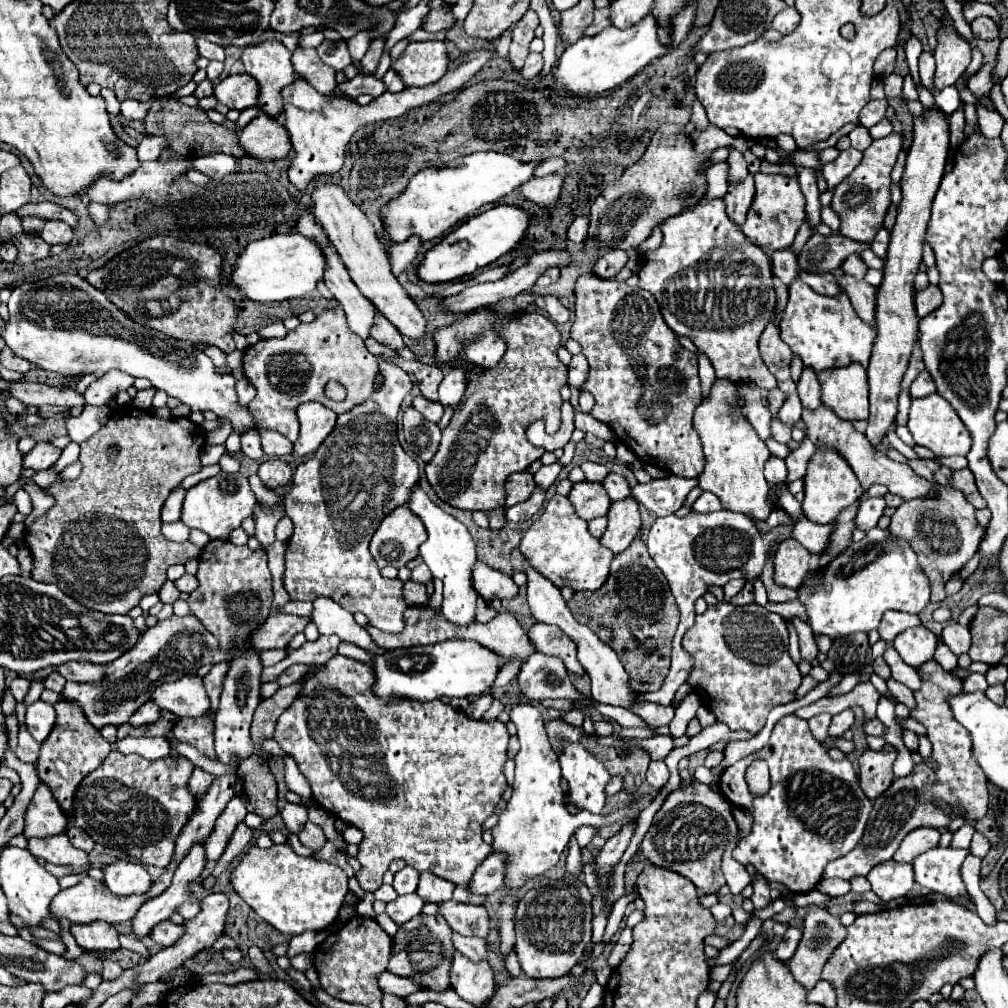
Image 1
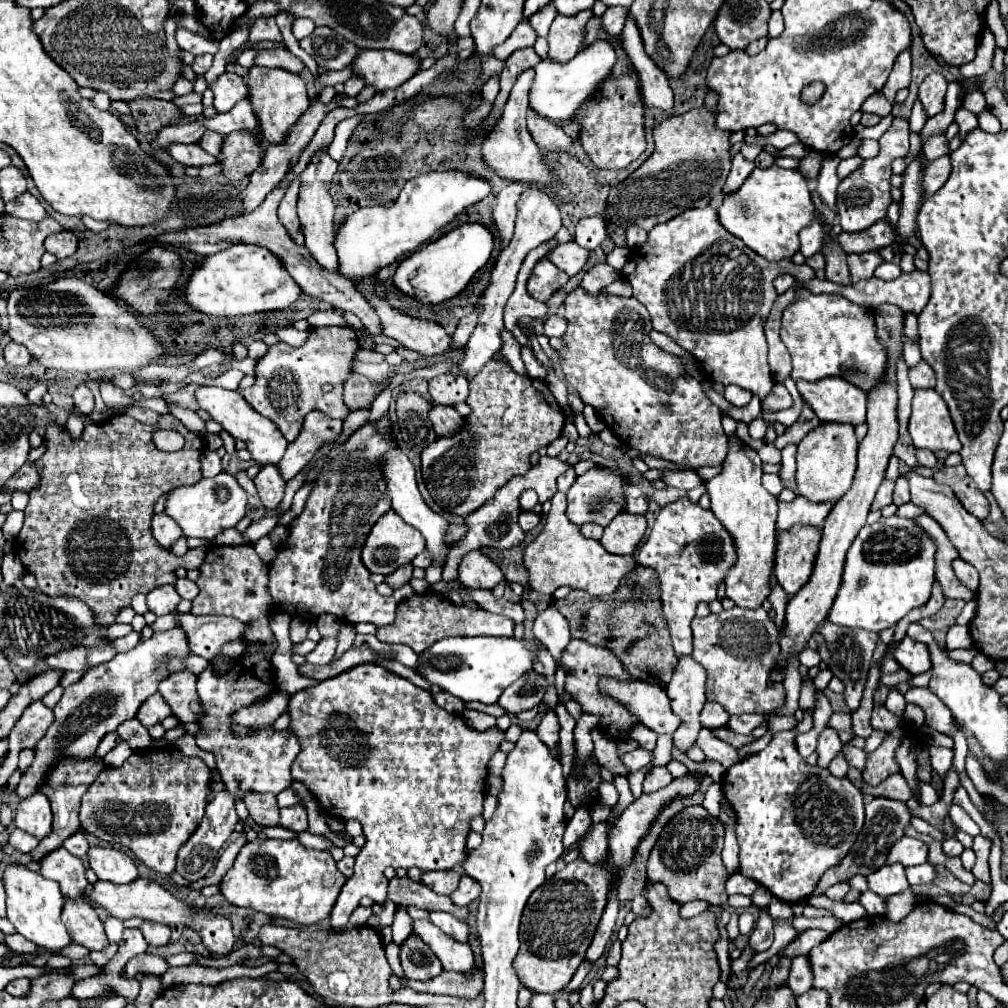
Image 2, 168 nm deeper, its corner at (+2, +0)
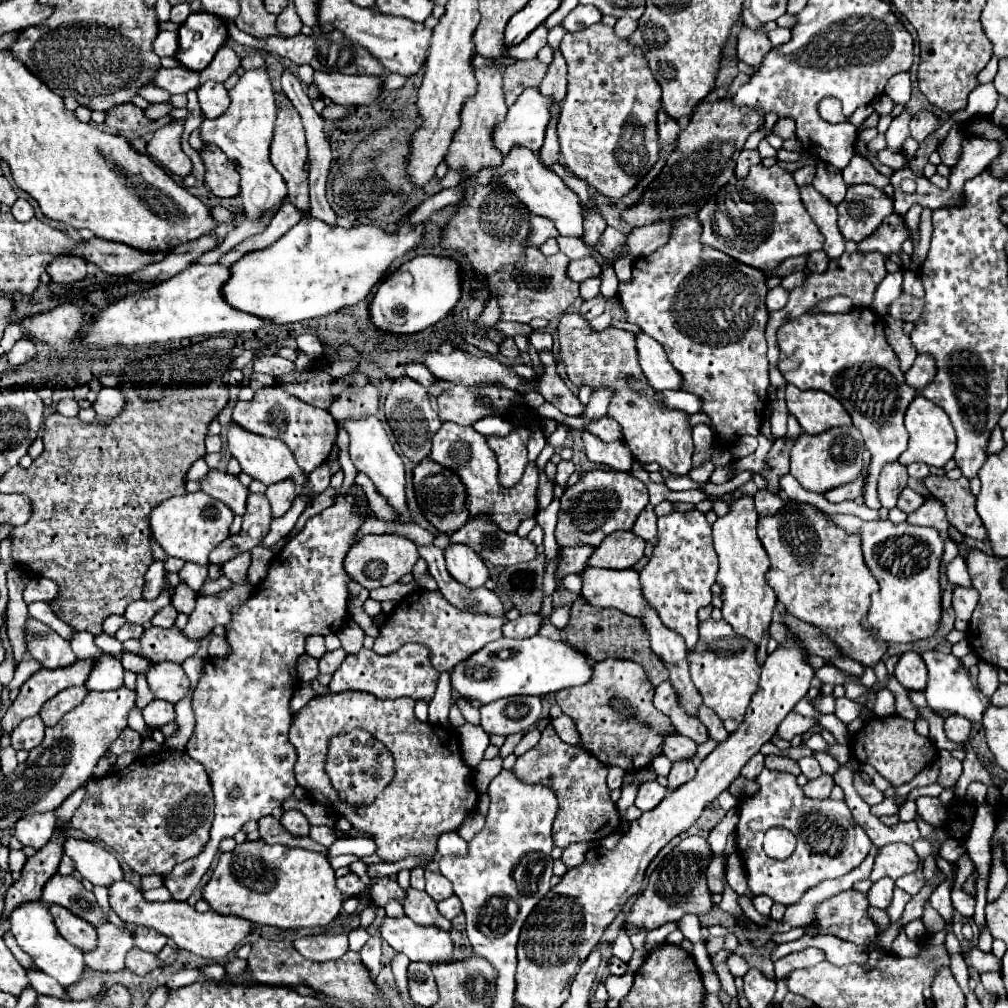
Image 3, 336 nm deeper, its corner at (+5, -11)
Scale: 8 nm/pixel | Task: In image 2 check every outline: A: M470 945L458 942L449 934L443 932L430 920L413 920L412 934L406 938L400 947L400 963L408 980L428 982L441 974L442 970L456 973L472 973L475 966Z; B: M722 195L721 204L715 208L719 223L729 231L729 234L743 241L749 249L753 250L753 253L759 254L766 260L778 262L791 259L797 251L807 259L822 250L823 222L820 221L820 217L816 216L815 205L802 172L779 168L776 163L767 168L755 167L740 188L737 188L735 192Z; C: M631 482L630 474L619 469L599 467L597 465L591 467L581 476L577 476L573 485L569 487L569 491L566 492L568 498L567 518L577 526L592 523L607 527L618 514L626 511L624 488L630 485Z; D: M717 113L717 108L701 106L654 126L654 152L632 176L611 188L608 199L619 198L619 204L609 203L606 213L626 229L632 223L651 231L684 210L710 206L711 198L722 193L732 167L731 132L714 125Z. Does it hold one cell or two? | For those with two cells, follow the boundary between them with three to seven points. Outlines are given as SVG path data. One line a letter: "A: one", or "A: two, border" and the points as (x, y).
A: two, border (412, 934), (414, 933), (428, 946), (444, 969)
B: two, border (815, 215), (812, 221), (799, 233), (799, 250)
C: one
D: one

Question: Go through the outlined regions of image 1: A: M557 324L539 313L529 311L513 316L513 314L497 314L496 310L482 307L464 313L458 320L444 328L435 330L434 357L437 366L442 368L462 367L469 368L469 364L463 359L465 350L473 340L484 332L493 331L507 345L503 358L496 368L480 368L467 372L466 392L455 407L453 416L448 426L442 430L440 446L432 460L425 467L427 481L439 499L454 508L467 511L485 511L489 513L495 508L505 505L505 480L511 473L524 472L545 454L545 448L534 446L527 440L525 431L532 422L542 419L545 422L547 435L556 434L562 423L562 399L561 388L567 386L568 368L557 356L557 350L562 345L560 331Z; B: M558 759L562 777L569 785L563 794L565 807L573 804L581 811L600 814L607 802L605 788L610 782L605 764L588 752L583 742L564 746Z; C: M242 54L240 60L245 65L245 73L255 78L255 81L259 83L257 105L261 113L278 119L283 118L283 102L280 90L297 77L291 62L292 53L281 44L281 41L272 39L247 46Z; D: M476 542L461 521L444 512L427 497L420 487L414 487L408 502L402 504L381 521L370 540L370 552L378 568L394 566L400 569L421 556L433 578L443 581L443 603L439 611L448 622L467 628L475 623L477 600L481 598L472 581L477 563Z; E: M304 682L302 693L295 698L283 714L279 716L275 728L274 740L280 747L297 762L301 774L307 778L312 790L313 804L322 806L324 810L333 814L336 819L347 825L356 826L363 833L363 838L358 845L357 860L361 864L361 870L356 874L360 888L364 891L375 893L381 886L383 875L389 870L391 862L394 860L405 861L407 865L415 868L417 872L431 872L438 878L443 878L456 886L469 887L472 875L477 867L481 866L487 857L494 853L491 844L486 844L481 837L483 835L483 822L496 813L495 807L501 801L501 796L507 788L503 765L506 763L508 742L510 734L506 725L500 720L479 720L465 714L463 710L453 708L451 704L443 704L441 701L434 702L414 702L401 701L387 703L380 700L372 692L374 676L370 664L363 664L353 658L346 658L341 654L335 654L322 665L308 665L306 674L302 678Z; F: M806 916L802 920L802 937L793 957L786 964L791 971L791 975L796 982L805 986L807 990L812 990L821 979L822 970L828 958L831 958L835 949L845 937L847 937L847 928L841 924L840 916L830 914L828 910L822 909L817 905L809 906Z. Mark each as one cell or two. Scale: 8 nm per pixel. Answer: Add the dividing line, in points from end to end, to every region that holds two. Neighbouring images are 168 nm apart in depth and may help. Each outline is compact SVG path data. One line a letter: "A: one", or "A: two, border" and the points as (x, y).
A: one
B: one
C: one
D: two, border (407, 503), (407, 507), (422, 522), (426, 531), (427, 536), (418, 548), (420, 555)
E: one
F: one

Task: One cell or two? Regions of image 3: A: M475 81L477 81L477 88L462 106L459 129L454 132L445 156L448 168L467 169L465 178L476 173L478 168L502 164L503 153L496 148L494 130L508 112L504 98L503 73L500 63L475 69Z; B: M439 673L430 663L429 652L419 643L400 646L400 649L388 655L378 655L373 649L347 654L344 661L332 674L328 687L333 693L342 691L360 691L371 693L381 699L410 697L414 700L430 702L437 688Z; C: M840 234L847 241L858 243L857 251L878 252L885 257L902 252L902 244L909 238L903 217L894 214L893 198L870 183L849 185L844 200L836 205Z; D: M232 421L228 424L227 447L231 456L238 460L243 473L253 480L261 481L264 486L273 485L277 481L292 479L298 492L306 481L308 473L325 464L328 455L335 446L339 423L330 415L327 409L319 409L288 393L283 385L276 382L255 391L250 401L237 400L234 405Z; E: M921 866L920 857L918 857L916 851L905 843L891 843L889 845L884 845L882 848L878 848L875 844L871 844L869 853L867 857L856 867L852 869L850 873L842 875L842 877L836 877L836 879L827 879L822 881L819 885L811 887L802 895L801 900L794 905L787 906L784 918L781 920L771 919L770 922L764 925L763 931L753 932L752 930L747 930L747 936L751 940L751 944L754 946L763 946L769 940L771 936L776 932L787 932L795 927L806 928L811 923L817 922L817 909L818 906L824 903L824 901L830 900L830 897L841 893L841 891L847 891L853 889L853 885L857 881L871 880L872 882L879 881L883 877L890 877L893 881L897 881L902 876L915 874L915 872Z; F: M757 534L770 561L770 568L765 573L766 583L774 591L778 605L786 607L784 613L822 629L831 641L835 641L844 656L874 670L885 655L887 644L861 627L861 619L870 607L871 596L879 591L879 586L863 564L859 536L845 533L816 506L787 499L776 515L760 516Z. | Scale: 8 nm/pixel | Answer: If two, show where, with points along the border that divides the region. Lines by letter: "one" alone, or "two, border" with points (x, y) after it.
A: one
B: one
C: two, border (892, 211), (870, 234), (858, 243)
D: two, border (233, 419), (247, 430), (281, 440), (289, 448), (295, 462), (306, 474)
E: two, border (879, 848), (873, 858), (869, 874), (870, 879)
F: one

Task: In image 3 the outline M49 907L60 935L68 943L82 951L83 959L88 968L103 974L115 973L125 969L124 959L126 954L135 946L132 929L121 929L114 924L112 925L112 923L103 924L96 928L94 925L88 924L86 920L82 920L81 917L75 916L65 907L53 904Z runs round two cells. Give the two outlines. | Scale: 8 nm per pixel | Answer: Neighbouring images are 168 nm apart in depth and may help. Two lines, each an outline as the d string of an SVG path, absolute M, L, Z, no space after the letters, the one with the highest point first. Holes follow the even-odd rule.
M49 905L50 913L63 939L80 949L83 954L95 951L98 944L98 930L86 920L59 905Z
M112 923L101 925L95 951L83 954L88 968L100 973L115 973L125 969L126 954L134 947L132 929L121 929Z

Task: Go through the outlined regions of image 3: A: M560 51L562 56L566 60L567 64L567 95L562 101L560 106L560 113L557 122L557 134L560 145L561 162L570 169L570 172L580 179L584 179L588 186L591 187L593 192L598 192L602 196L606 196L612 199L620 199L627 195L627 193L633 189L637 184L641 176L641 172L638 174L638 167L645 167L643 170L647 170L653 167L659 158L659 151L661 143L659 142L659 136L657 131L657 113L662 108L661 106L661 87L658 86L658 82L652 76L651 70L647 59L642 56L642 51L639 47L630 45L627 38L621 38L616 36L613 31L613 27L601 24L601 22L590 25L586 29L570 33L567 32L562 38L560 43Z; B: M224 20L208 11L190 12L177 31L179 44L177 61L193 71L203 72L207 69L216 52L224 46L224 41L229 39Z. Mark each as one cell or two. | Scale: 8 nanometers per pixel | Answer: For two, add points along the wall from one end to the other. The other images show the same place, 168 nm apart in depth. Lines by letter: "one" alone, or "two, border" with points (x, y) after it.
A: one
B: one

